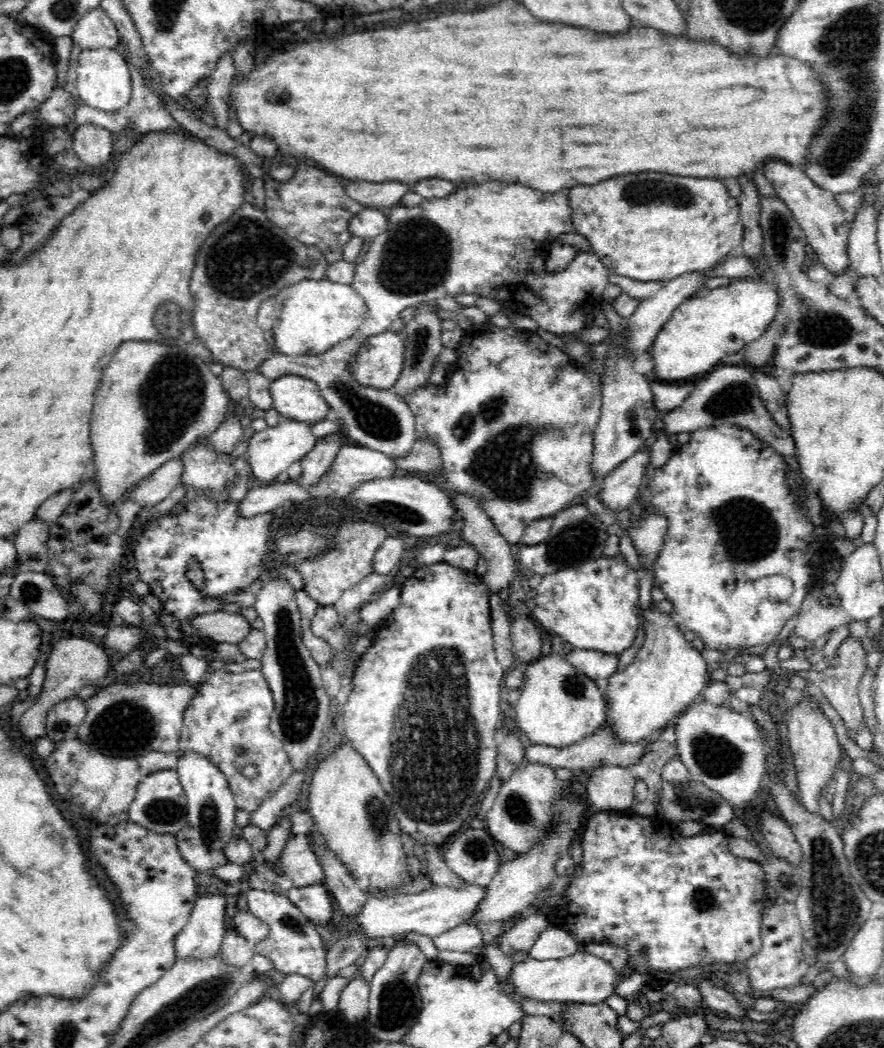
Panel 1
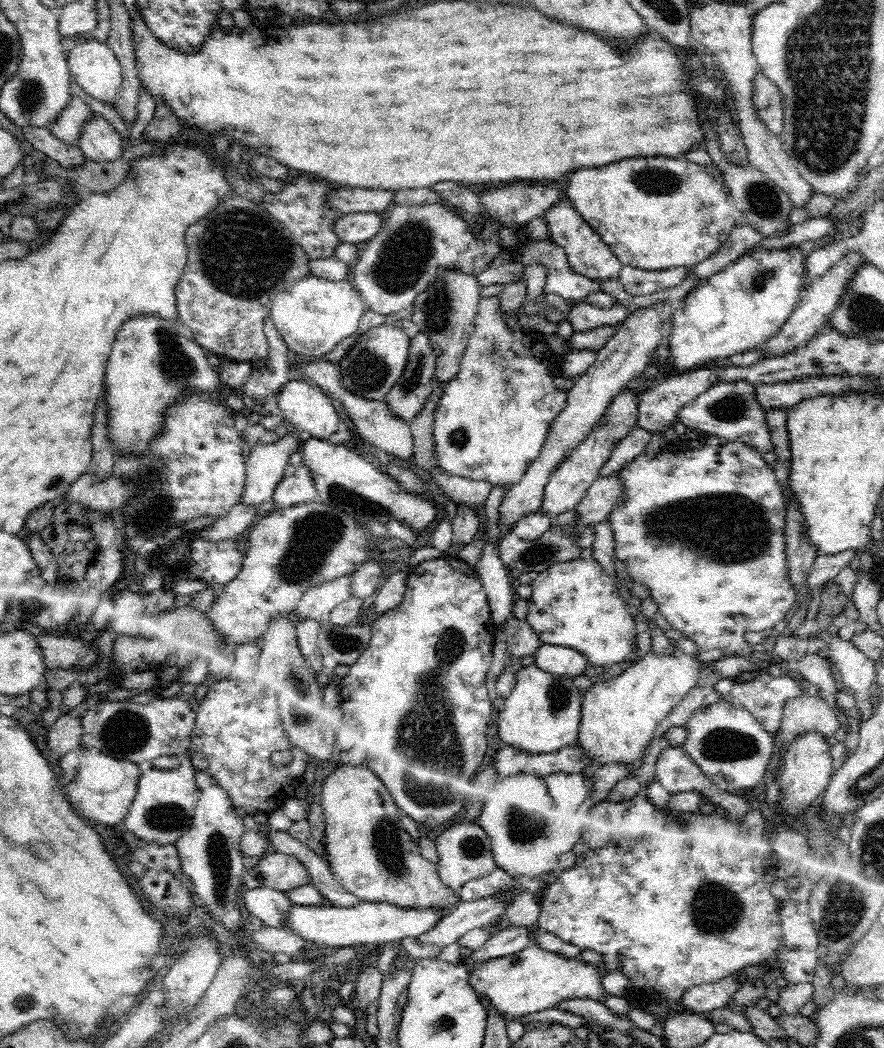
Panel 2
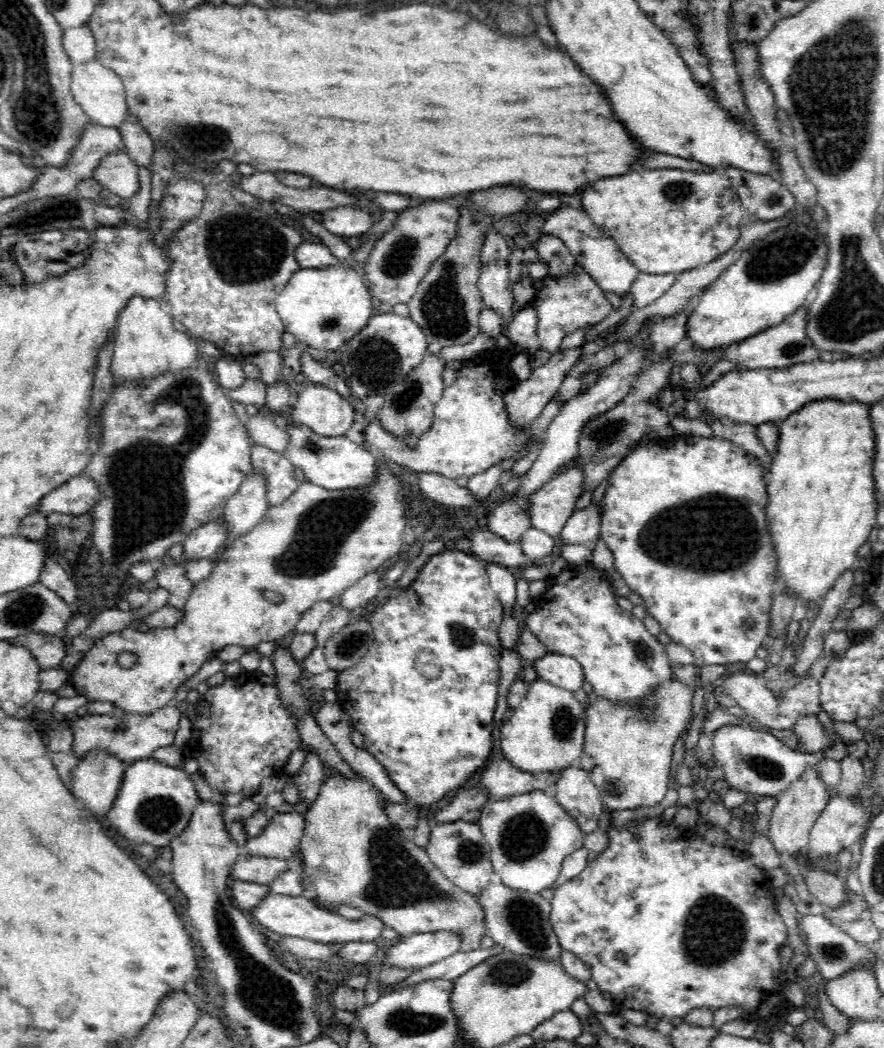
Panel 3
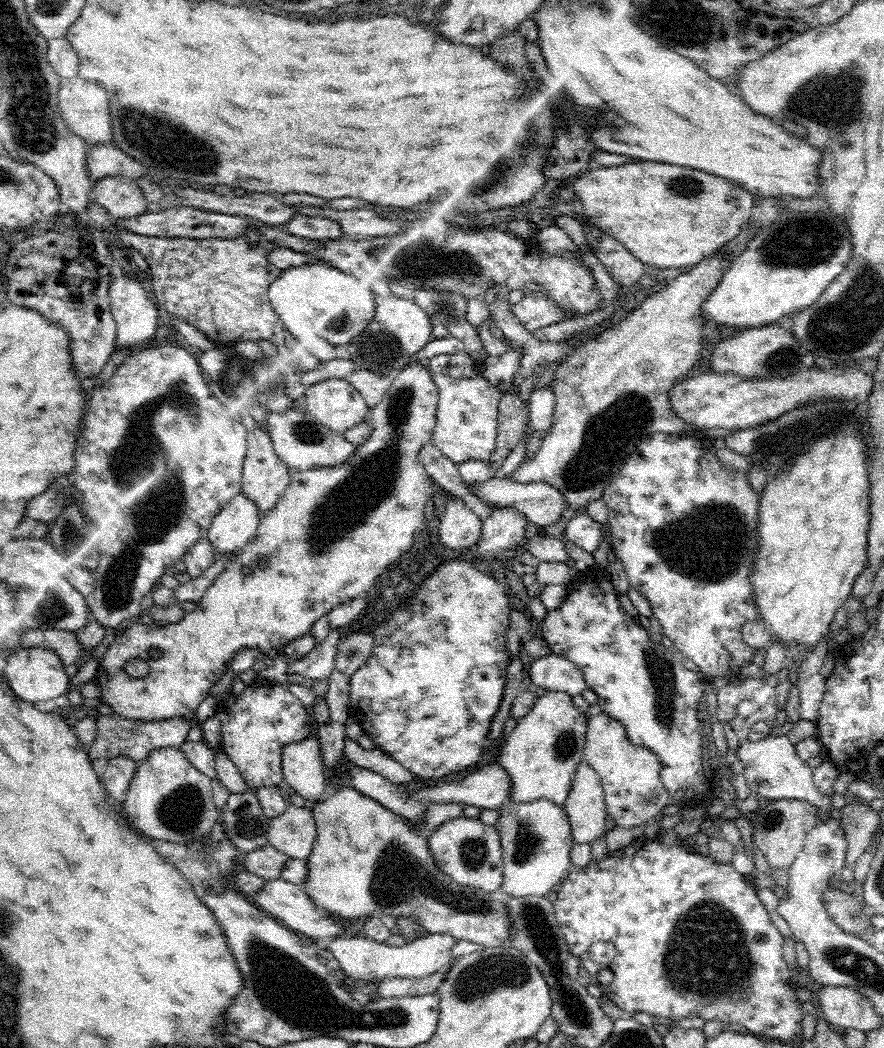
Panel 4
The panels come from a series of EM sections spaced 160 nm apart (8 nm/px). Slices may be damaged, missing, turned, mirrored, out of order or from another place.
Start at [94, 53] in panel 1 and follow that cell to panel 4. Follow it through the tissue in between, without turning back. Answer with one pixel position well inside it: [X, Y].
[85, 106]

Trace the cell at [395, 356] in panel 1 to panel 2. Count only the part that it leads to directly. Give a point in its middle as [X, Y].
[376, 361]

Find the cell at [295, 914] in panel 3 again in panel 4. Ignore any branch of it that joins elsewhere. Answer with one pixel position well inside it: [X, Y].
[289, 902]

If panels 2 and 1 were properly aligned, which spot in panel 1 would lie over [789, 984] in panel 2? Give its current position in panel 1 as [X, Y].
[782, 988]

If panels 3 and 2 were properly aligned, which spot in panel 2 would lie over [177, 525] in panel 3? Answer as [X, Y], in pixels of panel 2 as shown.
[176, 525]

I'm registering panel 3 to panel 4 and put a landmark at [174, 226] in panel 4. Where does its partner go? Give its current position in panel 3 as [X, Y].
[183, 216]

